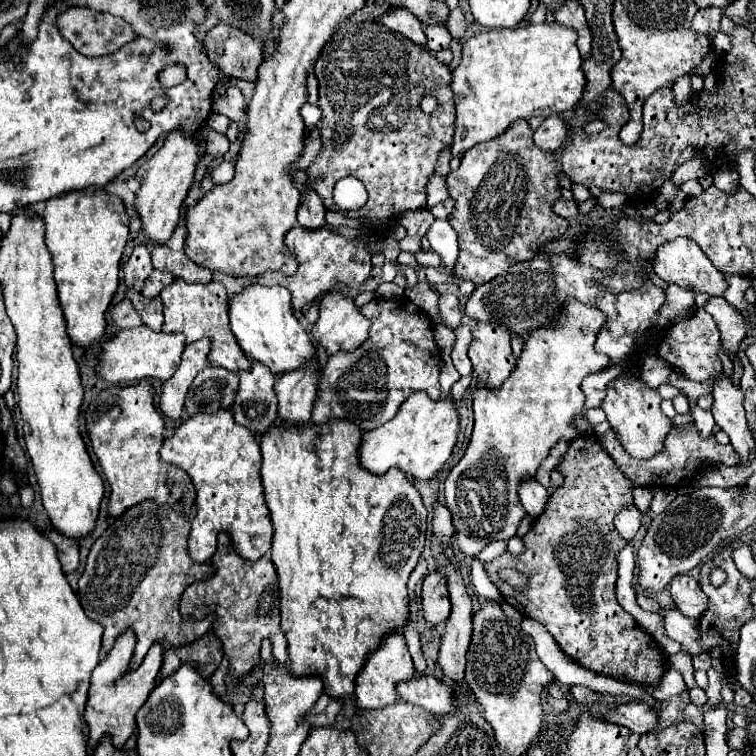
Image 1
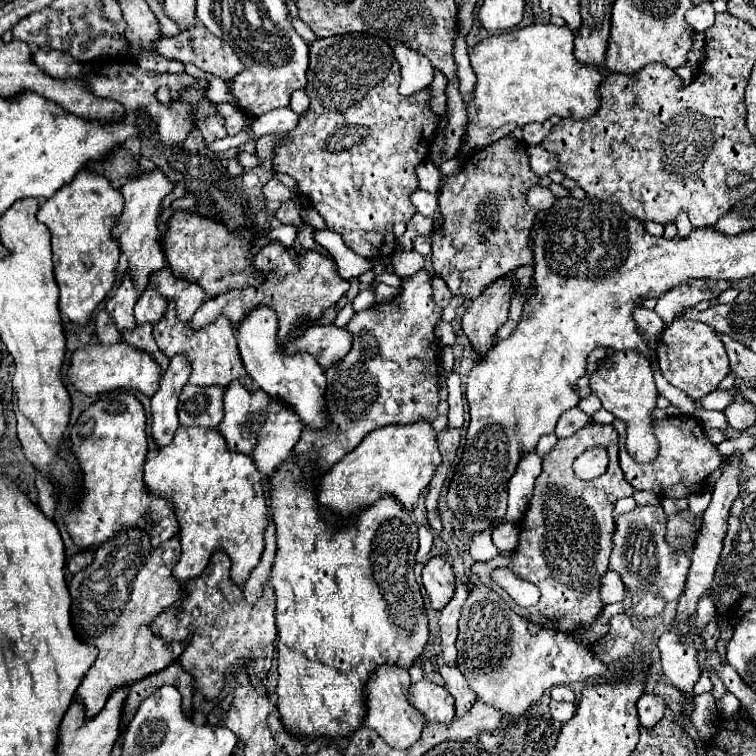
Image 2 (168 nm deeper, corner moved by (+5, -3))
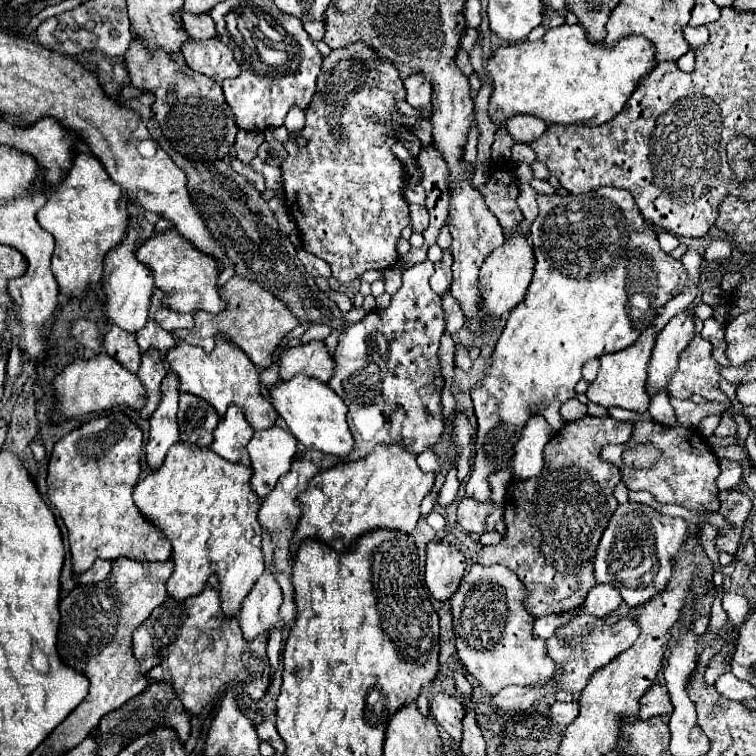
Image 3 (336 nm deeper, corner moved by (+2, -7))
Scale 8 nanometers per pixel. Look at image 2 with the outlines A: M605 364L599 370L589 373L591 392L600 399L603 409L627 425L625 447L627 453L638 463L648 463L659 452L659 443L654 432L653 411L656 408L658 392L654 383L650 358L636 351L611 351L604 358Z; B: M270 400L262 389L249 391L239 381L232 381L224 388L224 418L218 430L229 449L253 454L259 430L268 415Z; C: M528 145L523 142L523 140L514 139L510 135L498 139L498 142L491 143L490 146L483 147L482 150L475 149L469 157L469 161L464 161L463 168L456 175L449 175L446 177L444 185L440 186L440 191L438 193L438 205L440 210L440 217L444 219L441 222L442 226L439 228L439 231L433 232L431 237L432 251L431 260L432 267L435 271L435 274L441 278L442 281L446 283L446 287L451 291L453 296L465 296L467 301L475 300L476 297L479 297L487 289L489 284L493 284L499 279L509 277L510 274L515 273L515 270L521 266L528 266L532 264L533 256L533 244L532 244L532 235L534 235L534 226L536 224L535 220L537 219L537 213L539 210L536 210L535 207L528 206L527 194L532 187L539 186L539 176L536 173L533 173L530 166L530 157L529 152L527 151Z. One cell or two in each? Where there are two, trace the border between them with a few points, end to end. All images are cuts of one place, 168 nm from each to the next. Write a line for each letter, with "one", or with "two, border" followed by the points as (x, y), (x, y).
A: one
B: one
C: one

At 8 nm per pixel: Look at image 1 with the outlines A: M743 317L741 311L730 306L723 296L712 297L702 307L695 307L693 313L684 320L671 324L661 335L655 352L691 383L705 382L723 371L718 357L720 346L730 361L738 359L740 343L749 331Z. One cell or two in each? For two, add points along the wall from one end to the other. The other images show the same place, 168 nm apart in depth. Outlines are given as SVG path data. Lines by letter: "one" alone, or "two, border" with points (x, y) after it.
A: two, border (700, 307), (705, 309), (715, 322), (720, 334), (721, 345)

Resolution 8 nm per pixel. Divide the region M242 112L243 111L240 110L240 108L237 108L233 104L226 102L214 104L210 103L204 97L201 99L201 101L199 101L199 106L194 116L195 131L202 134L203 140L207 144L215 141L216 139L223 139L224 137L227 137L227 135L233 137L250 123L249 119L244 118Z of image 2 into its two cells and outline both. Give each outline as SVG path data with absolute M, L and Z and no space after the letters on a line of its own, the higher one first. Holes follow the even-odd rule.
M205 97L199 101L197 112L194 116L195 131L200 132L204 142L211 143L216 139L227 137L223 116L215 110L215 104L210 103Z
M226 102L216 103L215 110L220 116L223 116L225 128L230 137L237 135L250 123L249 119L244 118L244 115L242 115L243 111L233 104Z

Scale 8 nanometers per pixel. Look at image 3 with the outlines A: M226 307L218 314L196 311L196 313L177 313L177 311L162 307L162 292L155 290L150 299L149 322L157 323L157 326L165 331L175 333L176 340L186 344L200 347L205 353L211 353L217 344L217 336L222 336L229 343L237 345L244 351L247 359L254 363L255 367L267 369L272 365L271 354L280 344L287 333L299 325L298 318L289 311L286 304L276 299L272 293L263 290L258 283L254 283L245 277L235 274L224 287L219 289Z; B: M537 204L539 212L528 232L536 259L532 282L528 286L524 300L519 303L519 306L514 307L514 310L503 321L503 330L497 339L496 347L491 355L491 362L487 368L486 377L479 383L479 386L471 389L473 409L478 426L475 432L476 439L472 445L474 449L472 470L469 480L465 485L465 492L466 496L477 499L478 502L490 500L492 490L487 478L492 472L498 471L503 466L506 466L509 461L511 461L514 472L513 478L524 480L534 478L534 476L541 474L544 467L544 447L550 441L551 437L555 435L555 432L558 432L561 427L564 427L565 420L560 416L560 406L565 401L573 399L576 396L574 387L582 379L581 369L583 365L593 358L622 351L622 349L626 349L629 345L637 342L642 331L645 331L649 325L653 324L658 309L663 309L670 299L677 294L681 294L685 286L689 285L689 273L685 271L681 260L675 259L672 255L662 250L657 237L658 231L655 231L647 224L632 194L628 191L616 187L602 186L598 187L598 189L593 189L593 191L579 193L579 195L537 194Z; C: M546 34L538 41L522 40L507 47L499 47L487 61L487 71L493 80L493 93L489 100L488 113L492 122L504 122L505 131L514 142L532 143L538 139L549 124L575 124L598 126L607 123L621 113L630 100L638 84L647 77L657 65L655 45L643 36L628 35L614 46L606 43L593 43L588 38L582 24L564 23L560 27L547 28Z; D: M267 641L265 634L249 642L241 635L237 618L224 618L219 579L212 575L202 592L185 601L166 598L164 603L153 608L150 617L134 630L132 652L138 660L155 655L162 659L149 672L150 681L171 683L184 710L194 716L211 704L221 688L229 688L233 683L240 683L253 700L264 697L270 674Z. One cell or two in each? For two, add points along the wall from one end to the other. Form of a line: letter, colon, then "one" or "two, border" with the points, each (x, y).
A: two, border (193, 314), (193, 326), (189, 329), (179, 329), (175, 333)
B: two, border (555, 431), (536, 411), (521, 428), (511, 460)
C: two, border (504, 122), (514, 114), (527, 113), (534, 114), (547, 125)
D: one

